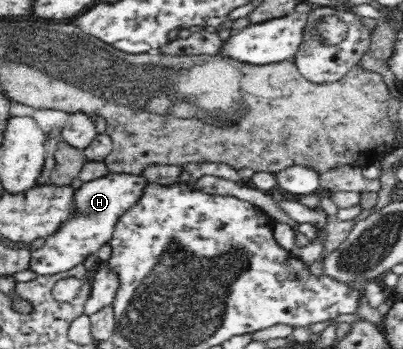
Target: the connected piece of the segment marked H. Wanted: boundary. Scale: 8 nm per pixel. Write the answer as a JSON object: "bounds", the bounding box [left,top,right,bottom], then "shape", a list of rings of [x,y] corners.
{"bounds":[29,173,150,276],"shape":[[[109,173],[105,177],[86,181],[73,192],[73,213],[53,232],[51,236],[47,236],[45,243],[38,249],[32,251],[32,257],[29,263],[29,269],[38,273],[39,276],[55,275],[61,272],[69,272],[79,265],[83,265],[87,261],[87,257],[99,253],[101,247],[110,245],[115,233],[115,227],[119,223],[119,219],[137,205],[137,201],[141,201],[143,193],[145,193],[145,185],[150,181],[145,176],[131,175],[128,173]]]}

